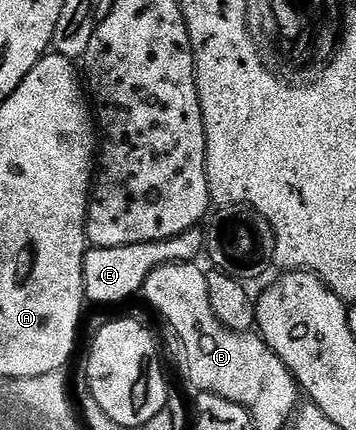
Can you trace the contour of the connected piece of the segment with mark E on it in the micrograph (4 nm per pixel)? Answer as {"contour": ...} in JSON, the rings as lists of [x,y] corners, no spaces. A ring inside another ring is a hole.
{"contour":[[[203,229],[187,230],[170,240],[158,240],[150,244],[126,244],[126,248],[92,248],[84,255],[84,296],[89,303],[101,302],[108,306],[111,302],[124,302],[141,293],[150,276],[156,267],[174,264],[175,262],[196,262],[205,253],[206,243]]]}

